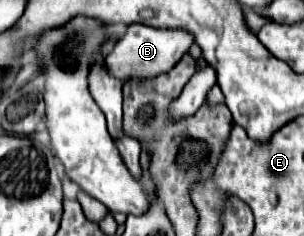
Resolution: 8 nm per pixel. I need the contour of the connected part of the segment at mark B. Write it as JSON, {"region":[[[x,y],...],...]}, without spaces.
{"region":[[[141,23],[129,25],[127,33],[109,51],[105,63],[109,71],[121,81],[131,77],[145,79],[169,71],[191,45],[193,45],[193,35],[185,29],[149,29],[149,25],[141,25]]]}

